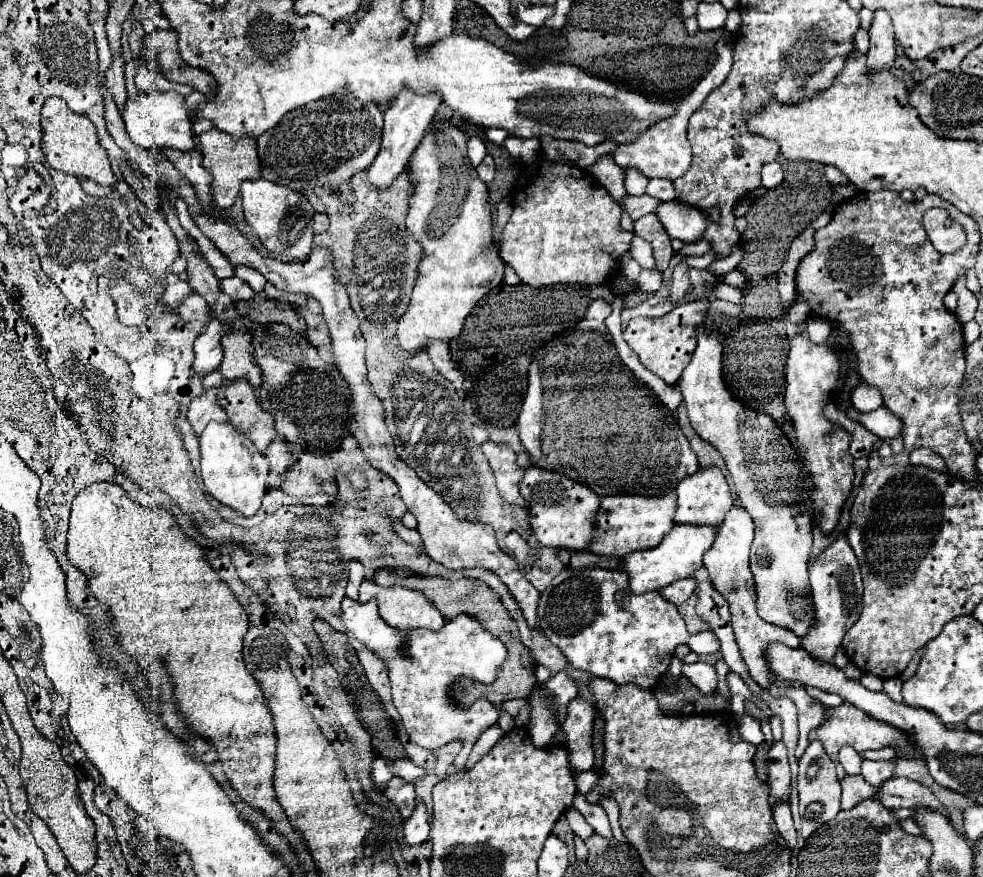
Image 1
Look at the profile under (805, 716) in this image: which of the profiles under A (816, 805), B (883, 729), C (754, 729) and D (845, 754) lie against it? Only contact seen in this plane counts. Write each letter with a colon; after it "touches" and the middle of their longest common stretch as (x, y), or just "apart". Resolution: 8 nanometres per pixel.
A: touches (805, 750)
B: touches (819, 726)
C: apart
D: apart

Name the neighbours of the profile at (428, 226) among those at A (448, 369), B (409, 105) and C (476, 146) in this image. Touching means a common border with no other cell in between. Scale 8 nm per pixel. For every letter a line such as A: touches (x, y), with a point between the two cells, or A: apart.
A: touches (434, 339)
B: touches (419, 143)
C: touches (467, 155)

